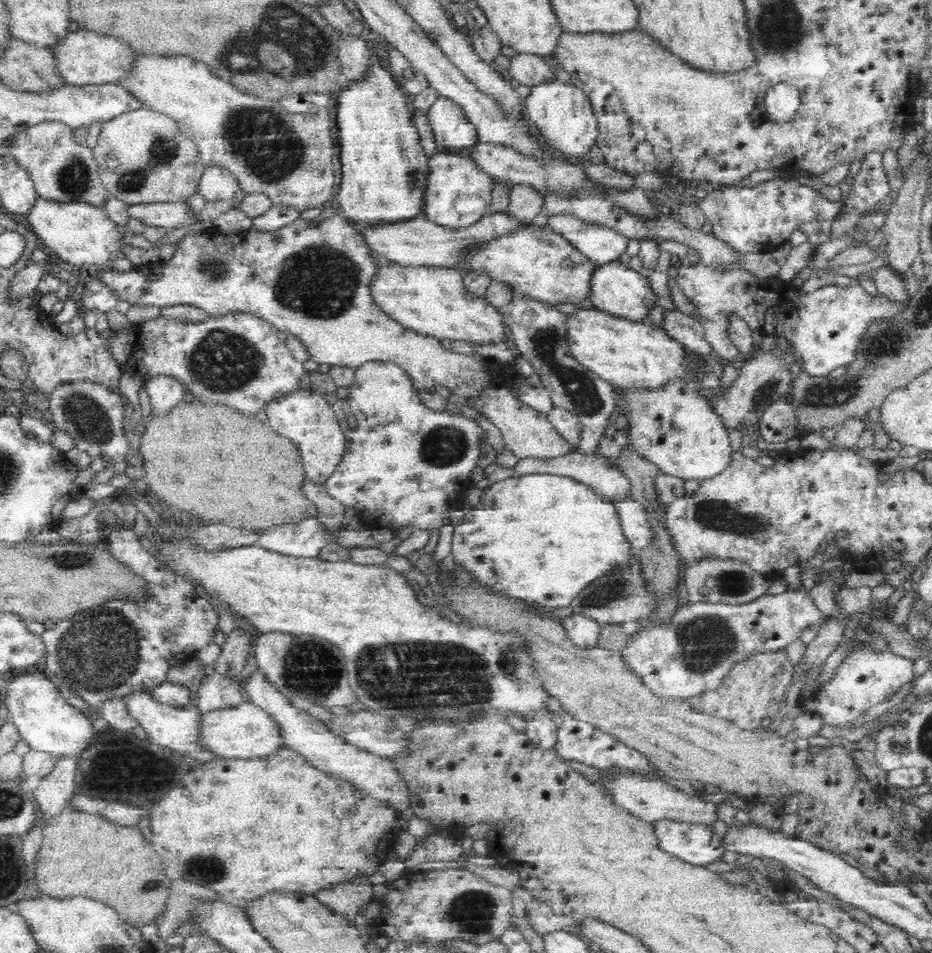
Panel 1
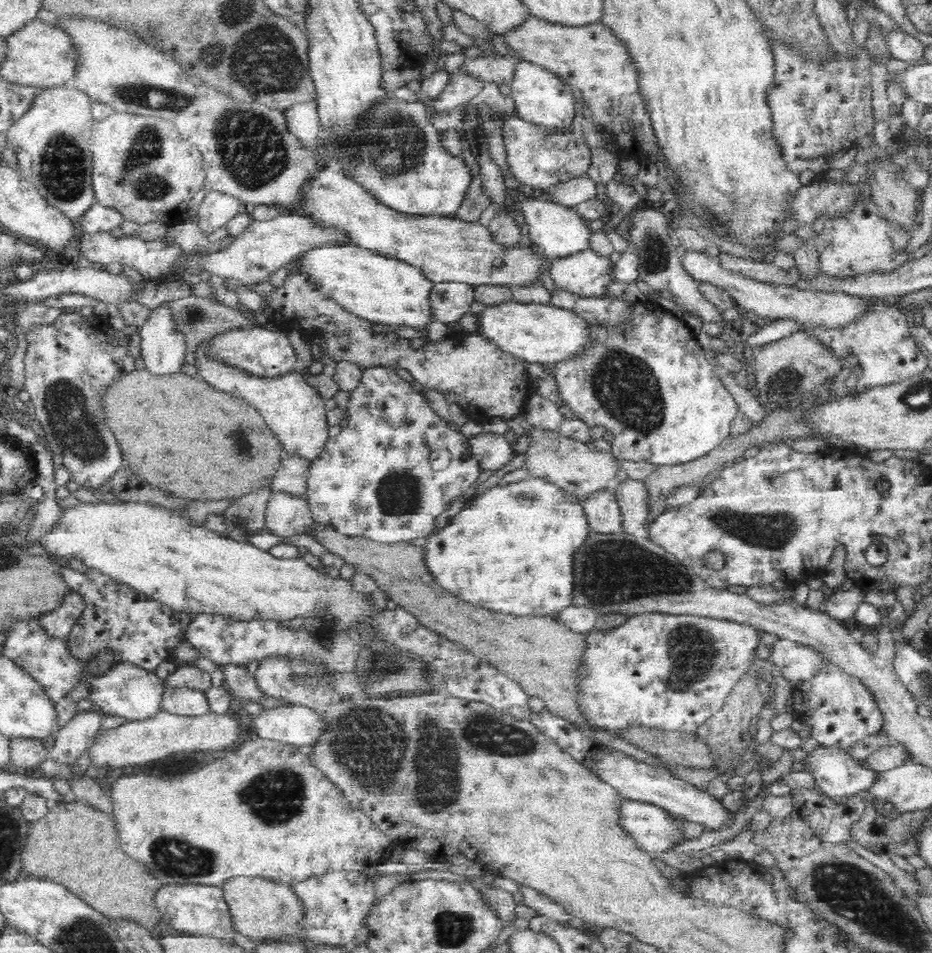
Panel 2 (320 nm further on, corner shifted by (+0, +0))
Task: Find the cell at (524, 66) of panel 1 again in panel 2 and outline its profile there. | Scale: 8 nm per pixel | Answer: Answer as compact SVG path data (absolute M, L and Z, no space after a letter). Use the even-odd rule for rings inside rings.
M482 55L466 58L462 69L470 71L472 76L482 79L486 84L508 84L514 82L516 60L506 55Z

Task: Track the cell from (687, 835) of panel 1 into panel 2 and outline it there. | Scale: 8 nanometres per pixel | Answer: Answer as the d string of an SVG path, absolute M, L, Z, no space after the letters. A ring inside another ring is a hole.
M624 800L622 812L620 812L620 823L636 839L638 846L652 855L674 850L676 846L686 842L684 826L680 825L667 810L647 802Z

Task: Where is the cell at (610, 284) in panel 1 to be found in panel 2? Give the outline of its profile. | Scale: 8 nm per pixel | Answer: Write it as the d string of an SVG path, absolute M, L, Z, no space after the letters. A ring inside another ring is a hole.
M592 249L564 259L554 259L551 278L558 289L577 297L606 297L612 278L613 263L610 257L600 256Z

